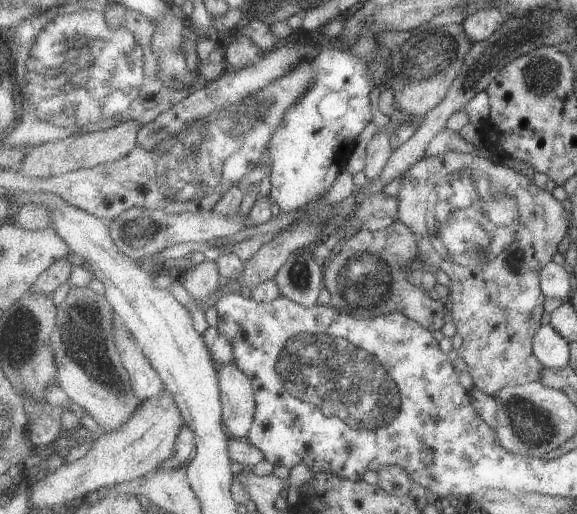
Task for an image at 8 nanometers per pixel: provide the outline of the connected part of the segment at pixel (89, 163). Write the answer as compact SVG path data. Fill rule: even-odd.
M132 119L105 131L75 134L69 137L68 140L42 144L42 146L30 150L23 166L20 168L20 172L23 175L32 175L36 178L48 178L62 176L80 169L99 167L106 163L118 162L132 154L132 151L139 145L139 132L142 127L139 122Z

